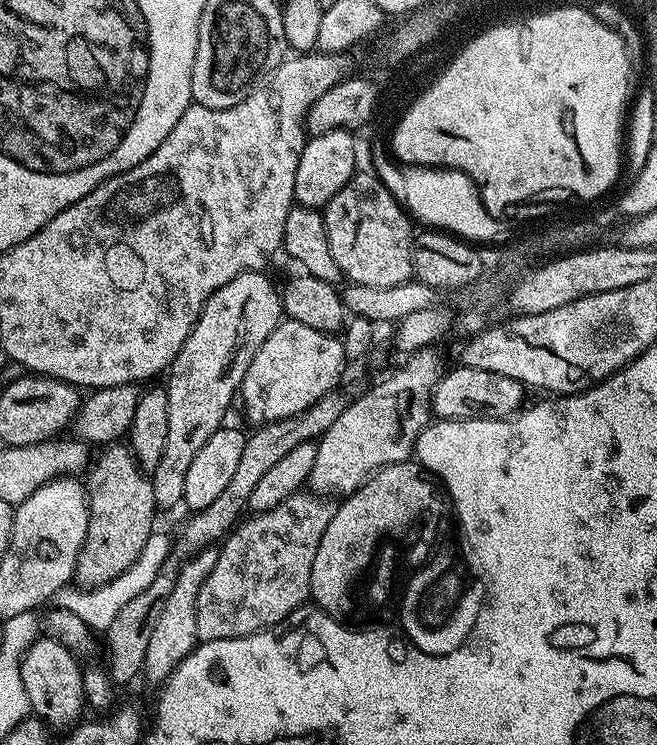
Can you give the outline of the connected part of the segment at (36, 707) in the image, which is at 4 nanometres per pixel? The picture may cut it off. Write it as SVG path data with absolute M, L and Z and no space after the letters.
M37 638L20 660L22 686L28 692L28 707L53 729L71 729L81 719L80 711L85 711L82 664L76 660L79 660L77 653L57 640L47 638Z

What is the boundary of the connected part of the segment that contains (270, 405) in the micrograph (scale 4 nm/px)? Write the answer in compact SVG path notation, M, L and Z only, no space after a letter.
M281 319L270 338L262 342L258 354L254 354L238 393L239 399L244 399L249 425L269 424L305 412L311 404L341 383L344 364L344 341L339 335L302 326L302 322Z

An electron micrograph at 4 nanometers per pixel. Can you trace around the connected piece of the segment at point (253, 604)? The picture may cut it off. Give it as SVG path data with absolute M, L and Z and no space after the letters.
M301 490L270 510L241 519L219 545L218 562L214 570L210 570L210 578L202 582L202 590L198 590L197 641L233 640L272 630L283 625L292 613L305 607L312 595L310 574L314 554L318 554L318 542L322 534L326 534L326 526L330 526L330 518L334 518L335 513L336 504L331 499Z

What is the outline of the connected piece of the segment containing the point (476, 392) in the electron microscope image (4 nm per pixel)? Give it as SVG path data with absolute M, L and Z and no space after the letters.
M463 366L445 371L436 387L432 390L432 416L441 420L463 420L465 418L491 418L502 420L515 416L521 408L525 407L524 400L525 385L517 382L514 378L506 378L506 374L494 374L490 370L474 370Z

